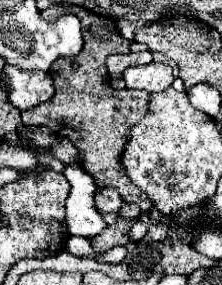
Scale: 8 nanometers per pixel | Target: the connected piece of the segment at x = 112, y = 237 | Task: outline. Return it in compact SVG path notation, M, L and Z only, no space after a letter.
M119 218L119 222L115 226L109 226L99 236L95 236L91 242L93 242L95 250L99 250L99 252L113 248L113 246L125 246L129 242L129 236L127 236L129 228L131 228L131 224Z

